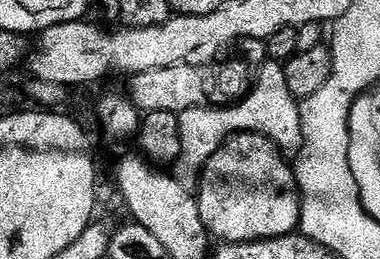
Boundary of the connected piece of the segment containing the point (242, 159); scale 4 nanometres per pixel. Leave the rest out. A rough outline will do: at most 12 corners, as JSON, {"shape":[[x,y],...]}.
{"shape":[[231,135],[200,172],[216,241],[293,234],[300,197],[266,137]]}

